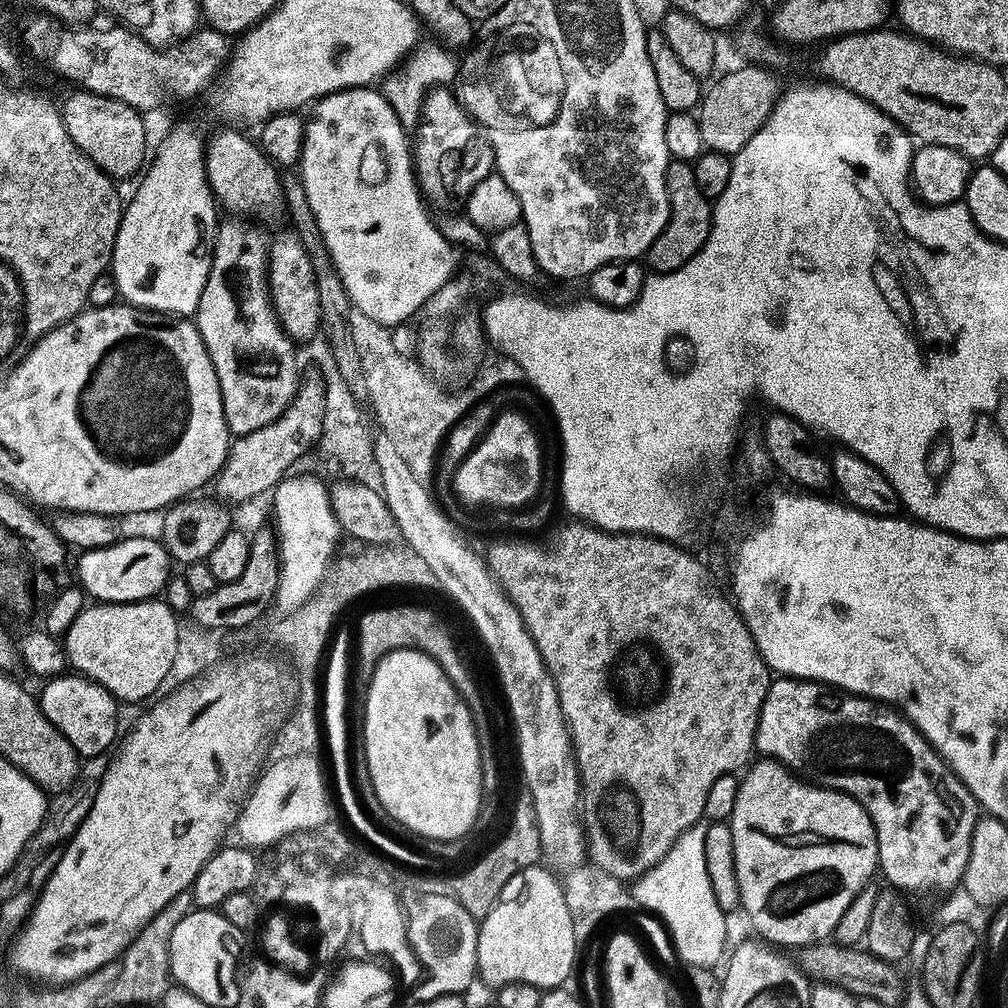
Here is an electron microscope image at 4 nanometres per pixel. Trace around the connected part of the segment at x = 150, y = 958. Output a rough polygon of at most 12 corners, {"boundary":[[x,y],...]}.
{"boundary":[[172,898],[132,940],[110,988],[116,1004],[161,1001],[169,938],[193,909]]}

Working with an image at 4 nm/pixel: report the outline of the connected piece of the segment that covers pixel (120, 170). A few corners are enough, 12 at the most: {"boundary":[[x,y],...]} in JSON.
{"boundary":[[83,90],[59,110],[74,146],[113,181],[149,155],[141,109]]}

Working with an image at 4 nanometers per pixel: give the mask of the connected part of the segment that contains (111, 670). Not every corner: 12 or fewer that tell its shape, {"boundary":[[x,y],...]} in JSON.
{"boundary":[[160,598],[96,602],[67,663],[117,701],[155,697],[181,643]]}

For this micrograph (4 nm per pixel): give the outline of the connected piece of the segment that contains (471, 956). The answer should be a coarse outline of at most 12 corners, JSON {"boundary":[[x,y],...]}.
{"boundary":[[403,893],[423,975],[413,1001],[477,979],[478,922],[446,894]]}

